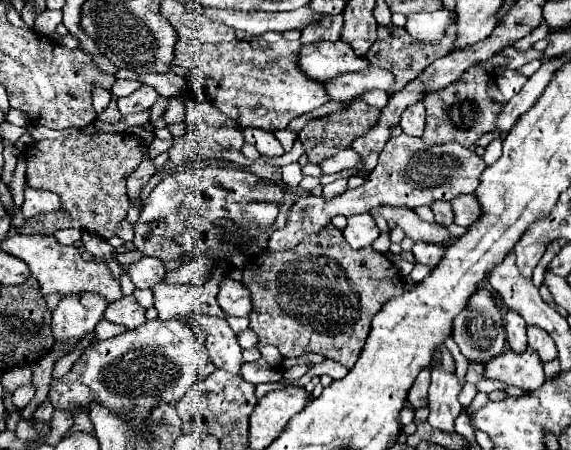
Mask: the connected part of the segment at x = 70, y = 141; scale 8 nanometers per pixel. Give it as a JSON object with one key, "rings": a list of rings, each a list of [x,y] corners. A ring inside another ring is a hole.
{"rings":[[[106,133],[106,135],[66,135],[54,141],[36,141],[24,153],[28,169],[26,169],[26,185],[32,189],[44,189],[60,195],[60,209],[54,213],[39,214],[24,221],[18,234],[23,235],[54,235],[60,229],[82,229],[100,235],[102,239],[110,239],[116,235],[120,223],[126,219],[130,209],[130,201],[126,195],[126,177],[136,171],[140,165],[144,151],[140,141],[132,133]]]}

